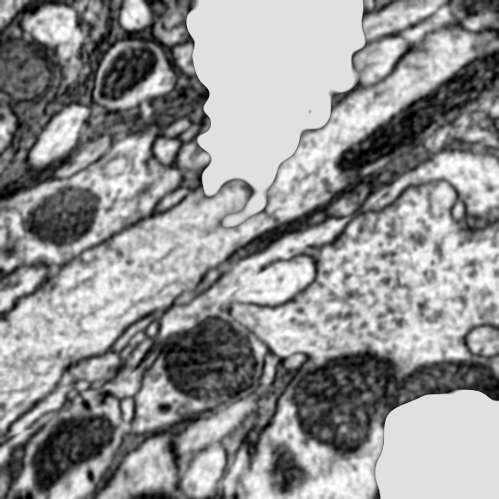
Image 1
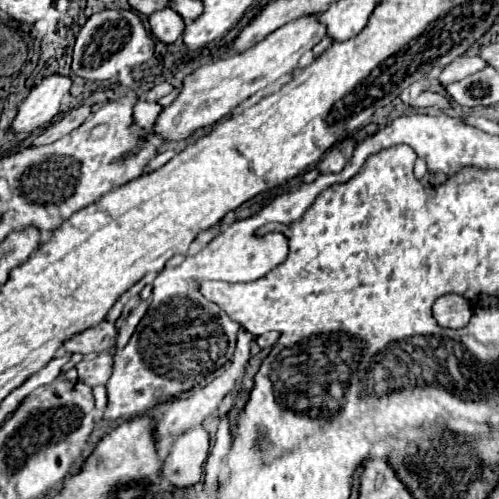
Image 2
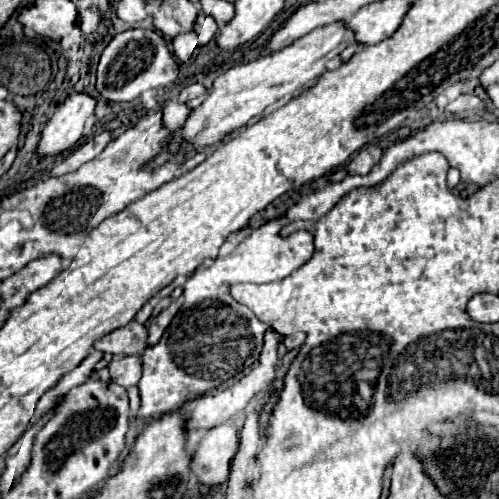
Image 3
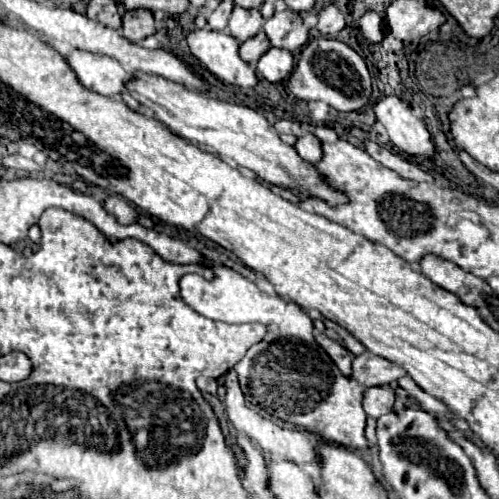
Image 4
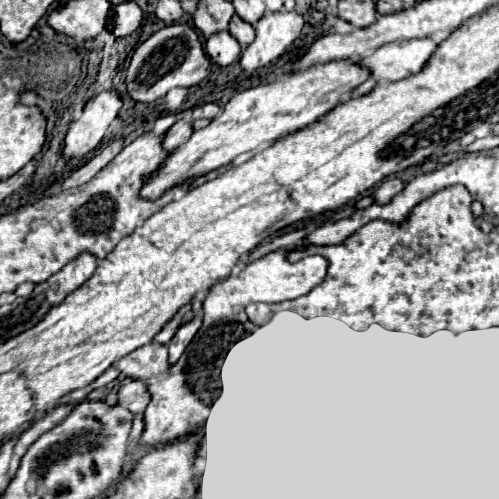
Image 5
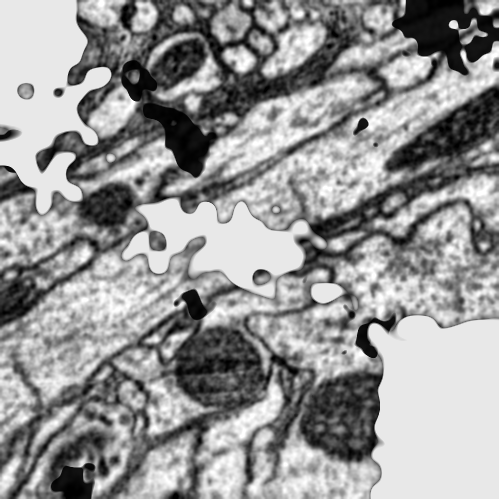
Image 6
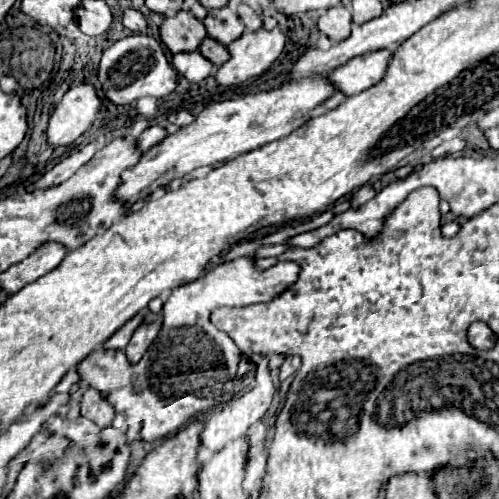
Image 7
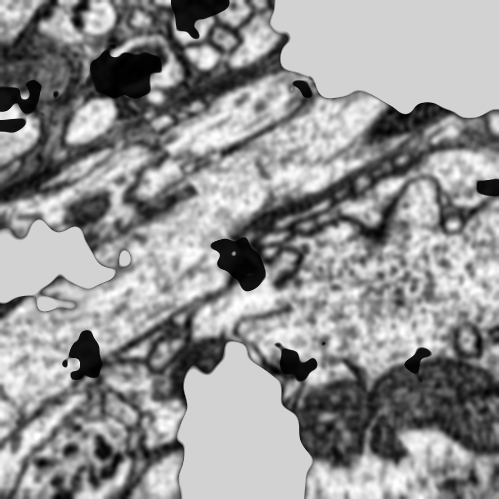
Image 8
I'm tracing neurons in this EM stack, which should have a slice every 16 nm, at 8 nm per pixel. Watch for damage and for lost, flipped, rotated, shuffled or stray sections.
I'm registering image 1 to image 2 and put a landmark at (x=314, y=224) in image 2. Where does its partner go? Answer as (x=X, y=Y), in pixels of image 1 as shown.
(x=344, y=248)

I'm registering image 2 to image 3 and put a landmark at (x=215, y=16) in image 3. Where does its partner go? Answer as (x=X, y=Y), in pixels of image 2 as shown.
(x=183, y=15)

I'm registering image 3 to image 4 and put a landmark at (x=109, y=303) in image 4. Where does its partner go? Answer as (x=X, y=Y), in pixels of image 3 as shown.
(x=385, y=252)

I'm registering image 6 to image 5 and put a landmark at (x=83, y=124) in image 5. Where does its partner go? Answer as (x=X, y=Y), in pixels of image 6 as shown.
(x=103, y=112)

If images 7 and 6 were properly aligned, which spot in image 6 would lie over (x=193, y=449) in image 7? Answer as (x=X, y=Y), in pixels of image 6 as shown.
(x=194, y=449)

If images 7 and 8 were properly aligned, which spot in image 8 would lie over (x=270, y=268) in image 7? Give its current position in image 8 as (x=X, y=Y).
(x=274, y=256)

